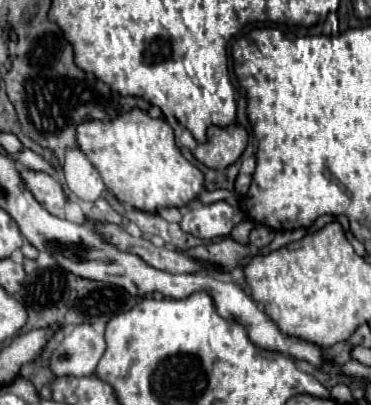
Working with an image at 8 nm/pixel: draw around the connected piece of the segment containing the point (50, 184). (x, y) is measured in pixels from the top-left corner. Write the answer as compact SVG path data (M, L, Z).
M22 169L22 173L24 173L24 183L28 185L28 189L32 189L36 201L40 201L52 215L62 219L66 205L66 195L62 191L62 185L42 171Z

